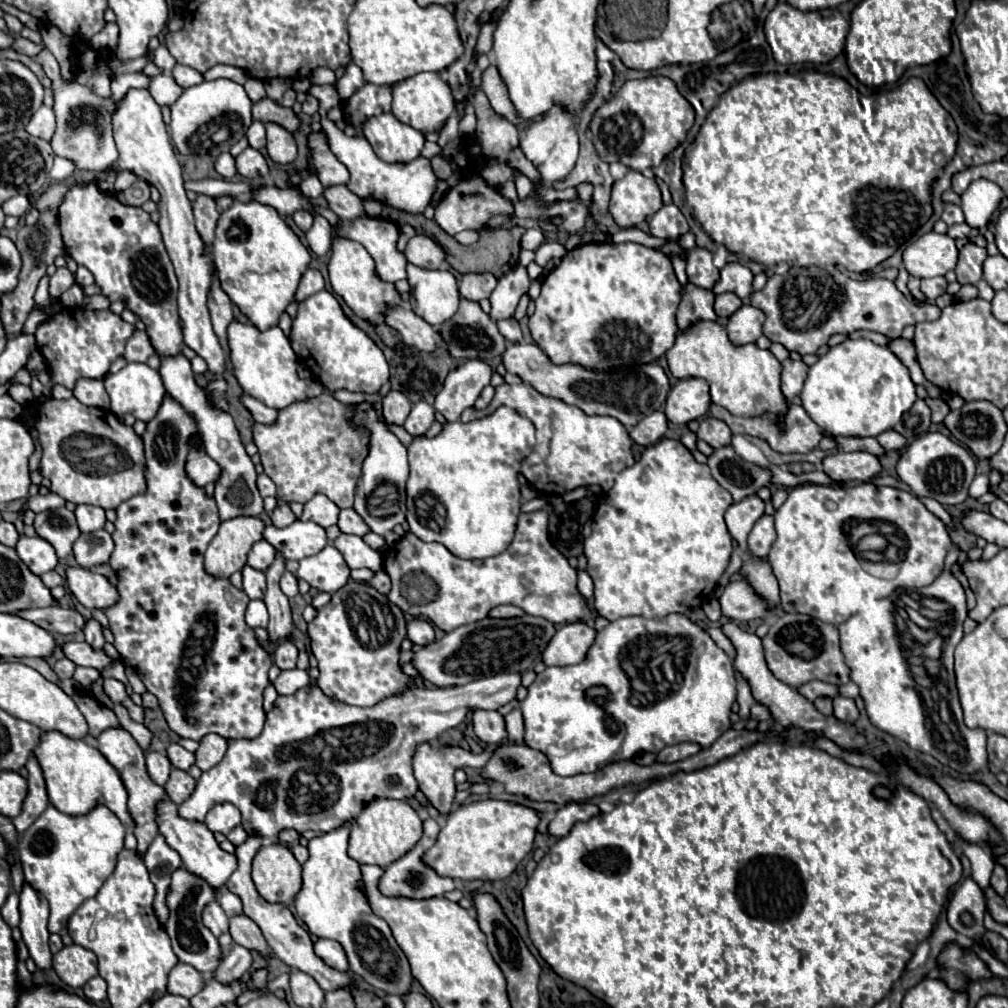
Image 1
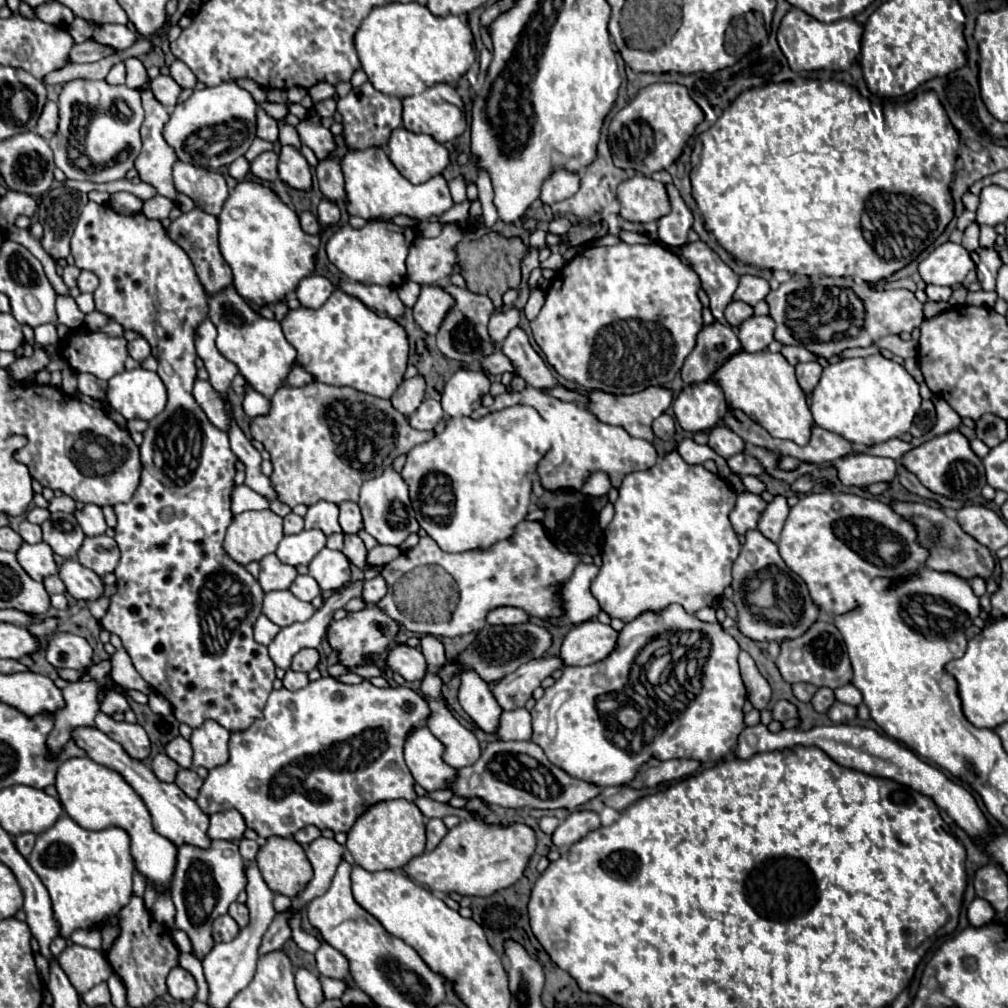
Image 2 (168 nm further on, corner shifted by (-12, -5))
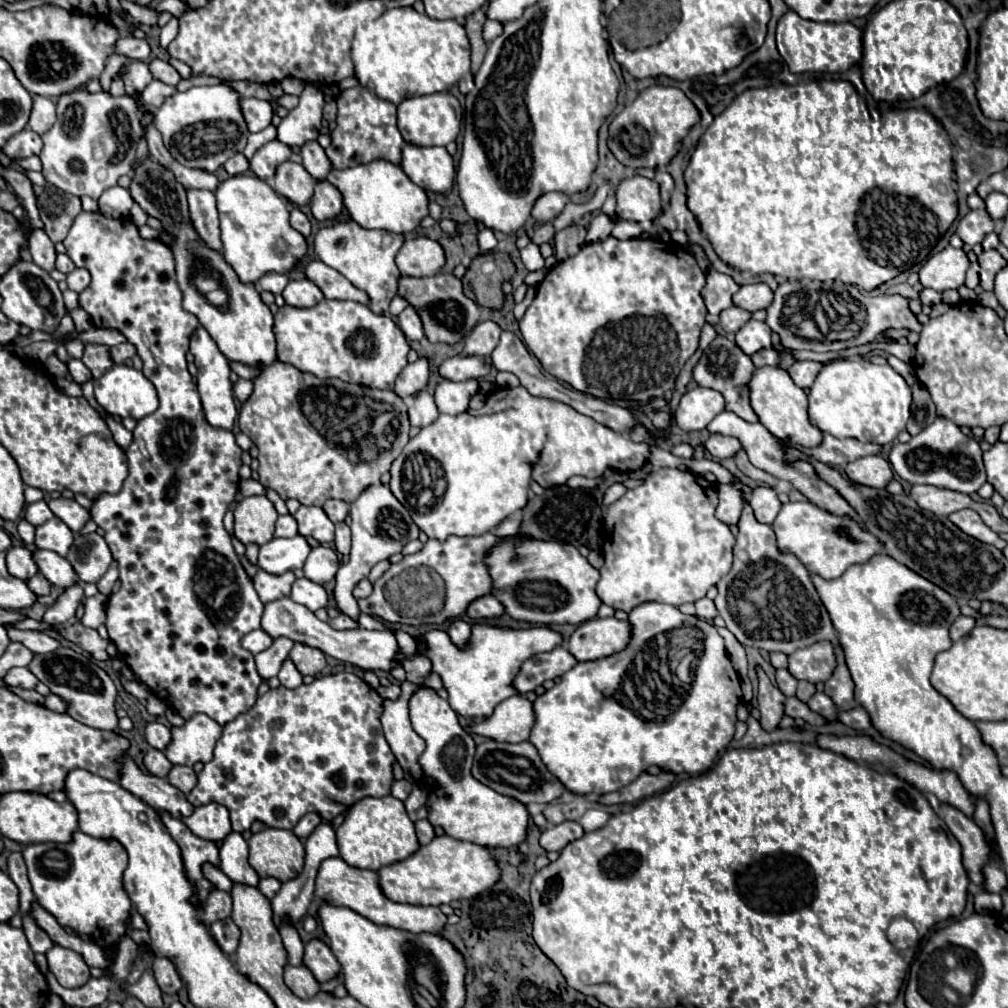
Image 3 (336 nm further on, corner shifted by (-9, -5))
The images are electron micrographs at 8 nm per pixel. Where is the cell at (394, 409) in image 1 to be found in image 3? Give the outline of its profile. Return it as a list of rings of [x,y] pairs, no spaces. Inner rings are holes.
[[[418,359],[416,363],[408,363],[400,377],[396,379],[394,393],[402,399],[414,397],[418,391],[422,391],[428,383],[428,361]]]

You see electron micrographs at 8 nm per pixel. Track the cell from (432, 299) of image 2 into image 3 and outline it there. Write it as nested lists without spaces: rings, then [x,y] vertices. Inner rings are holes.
[[[408,305],[400,315],[400,329],[404,331],[404,335],[412,341],[420,341],[424,337],[424,327],[420,321],[420,315],[416,313],[416,309],[412,309],[412,305]]]

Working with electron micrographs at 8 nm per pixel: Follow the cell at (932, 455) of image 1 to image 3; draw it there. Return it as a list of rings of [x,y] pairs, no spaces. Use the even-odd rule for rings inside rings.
[[[938,417],[928,429],[912,437],[908,443],[894,443],[888,459],[892,469],[912,485],[924,483],[972,495],[986,483],[986,471],[982,465],[982,451],[978,443],[966,437],[946,417]]]

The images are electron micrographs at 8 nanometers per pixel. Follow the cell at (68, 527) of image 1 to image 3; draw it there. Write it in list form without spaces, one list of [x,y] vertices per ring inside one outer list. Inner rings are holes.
[[[52,517],[50,521],[36,527],[36,547],[40,549],[48,549],[66,557],[72,547],[72,541],[74,533],[58,517]]]

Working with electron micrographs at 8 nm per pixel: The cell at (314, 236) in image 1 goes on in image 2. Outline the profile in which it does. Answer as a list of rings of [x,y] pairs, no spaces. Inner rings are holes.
[[[321,199],[319,207],[317,207],[317,219],[319,219],[319,223],[323,227],[325,225],[337,225],[339,217],[341,217],[339,205],[333,203],[333,201],[329,201],[329,199]]]

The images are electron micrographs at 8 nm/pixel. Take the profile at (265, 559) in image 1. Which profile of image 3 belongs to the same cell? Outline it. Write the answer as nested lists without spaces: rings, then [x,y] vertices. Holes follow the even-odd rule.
[[[258,569],[256,577],[254,577],[254,587],[262,599],[262,603],[270,603],[276,599],[282,599],[286,595],[290,595],[290,587],[294,583],[294,573],[282,573],[282,575],[272,575],[272,573],[264,573],[264,569]]]

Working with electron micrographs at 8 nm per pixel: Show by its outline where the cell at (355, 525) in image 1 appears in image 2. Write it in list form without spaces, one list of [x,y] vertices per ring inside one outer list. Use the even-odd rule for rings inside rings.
[[[343,501],[339,505],[339,525],[343,533],[357,533],[359,529],[363,529],[363,517],[357,503]]]

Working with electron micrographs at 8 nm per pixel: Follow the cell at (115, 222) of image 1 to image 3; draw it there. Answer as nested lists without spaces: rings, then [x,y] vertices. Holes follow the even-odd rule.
[[[82,211],[76,219],[74,219],[74,225],[70,227],[70,233],[68,237],[64,239],[64,247],[66,247],[66,253],[68,257],[74,261],[76,267],[86,267],[92,275],[92,281],[90,285],[80,293],[80,305],[86,313],[90,313],[92,317],[92,323],[96,327],[116,327],[130,343],[136,345],[138,349],[138,355],[140,359],[144,361],[144,369],[142,373],[154,383],[156,391],[158,391],[158,399],[160,399],[160,405],[158,409],[140,419],[136,429],[134,429],[134,441],[130,443],[130,447],[126,449],[126,457],[128,457],[128,467],[130,467],[130,473],[122,485],[122,491],[116,493],[116,495],[100,495],[92,509],[90,509],[90,515],[92,519],[98,523],[98,527],[102,527],[106,531],[104,539],[118,563],[118,571],[120,571],[120,585],[118,589],[108,597],[108,607],[106,607],[106,629],[108,629],[108,635],[110,639],[114,641],[114,645],[118,647],[118,653],[122,657],[122,661],[134,671],[136,679],[142,681],[150,693],[154,693],[156,697],[160,697],[162,701],[166,701],[168,705],[172,705],[182,719],[190,719],[198,713],[204,713],[208,717],[212,717],[214,721],[218,721],[220,725],[226,725],[228,721],[234,721],[240,713],[246,713],[248,709],[252,709],[252,705],[256,705],[258,701],[258,687],[262,685],[262,677],[256,669],[256,661],[254,661],[254,655],[248,653],[248,649],[242,647],[242,637],[254,629],[260,627],[260,617],[262,617],[262,611],[264,611],[264,603],[260,601],[254,585],[252,585],[252,579],[246,575],[244,571],[244,565],[238,557],[238,553],[234,551],[234,545],[232,545],[232,537],[230,533],[224,529],[224,513],[226,513],[226,505],[234,499],[236,491],[238,491],[238,483],[240,483],[240,477],[238,477],[238,471],[242,467],[242,449],[236,445],[234,441],[234,435],[230,431],[222,431],[222,429],[214,429],[212,425],[208,425],[206,417],[204,417],[204,409],[202,409],[202,403],[200,403],[200,395],[198,395],[198,389],[196,385],[192,383],[192,375],[188,373],[188,367],[186,367],[186,353],[188,353],[188,341],[190,341],[190,335],[192,331],[200,325],[198,319],[188,313],[184,307],[182,307],[182,289],[178,287],[178,281],[176,281],[176,263],[172,261],[172,251],[162,243],[162,241],[148,241],[148,239],[142,239],[140,233],[138,233],[138,227],[130,221],[130,219],[108,219],[104,217],[102,213],[88,213],[88,211]]]

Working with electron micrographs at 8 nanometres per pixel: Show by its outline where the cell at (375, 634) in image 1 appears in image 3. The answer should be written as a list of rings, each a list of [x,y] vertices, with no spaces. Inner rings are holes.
[[[342,613],[336,619],[330,619],[330,625],[334,629],[356,629],[358,627],[358,623],[354,619],[350,619],[348,615],[342,615]]]

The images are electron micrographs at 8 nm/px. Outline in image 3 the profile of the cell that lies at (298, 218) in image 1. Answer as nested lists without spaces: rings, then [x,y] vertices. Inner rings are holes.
[[[296,207],[290,209],[290,225],[292,225],[296,231],[300,231],[304,237],[308,237],[310,231],[312,231],[312,225],[310,225],[308,217],[306,217],[300,209],[296,209]]]

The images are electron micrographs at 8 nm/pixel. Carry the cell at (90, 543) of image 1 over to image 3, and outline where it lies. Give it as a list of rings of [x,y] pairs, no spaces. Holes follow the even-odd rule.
[[[98,533],[78,535],[66,559],[72,563],[78,579],[84,583],[98,583],[112,565],[108,543]]]

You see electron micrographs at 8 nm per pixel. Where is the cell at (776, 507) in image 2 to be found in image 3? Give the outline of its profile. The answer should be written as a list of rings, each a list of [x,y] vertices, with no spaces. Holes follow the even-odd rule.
[[[754,487],[752,495],[748,495],[748,503],[754,509],[756,519],[764,525],[772,525],[782,509],[782,503],[772,487]]]

